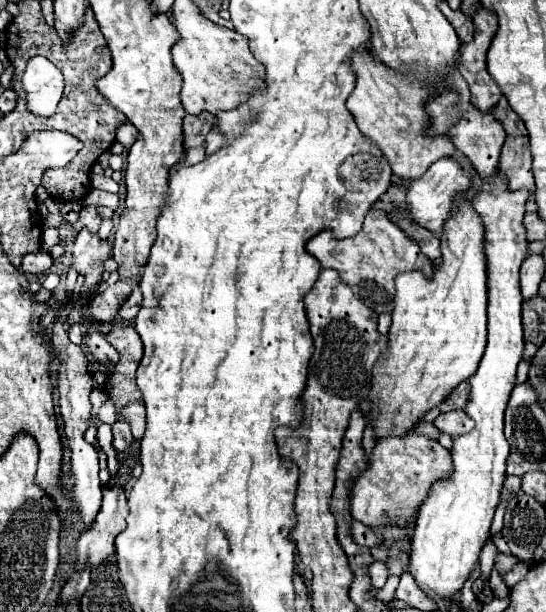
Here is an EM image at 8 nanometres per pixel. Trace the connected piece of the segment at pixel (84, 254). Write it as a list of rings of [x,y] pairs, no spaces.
[[[82,229],[72,247],[70,267],[82,275],[84,269],[100,267],[102,259],[108,259],[108,257],[110,257],[110,243],[100,239],[96,233]]]

